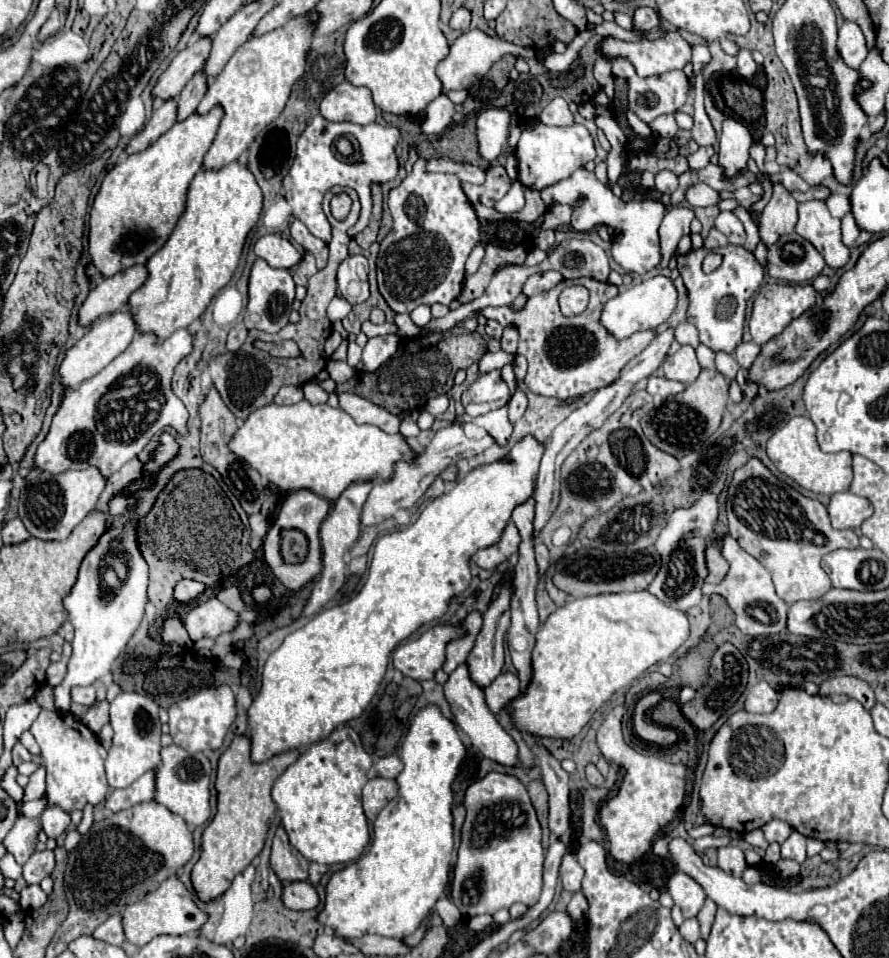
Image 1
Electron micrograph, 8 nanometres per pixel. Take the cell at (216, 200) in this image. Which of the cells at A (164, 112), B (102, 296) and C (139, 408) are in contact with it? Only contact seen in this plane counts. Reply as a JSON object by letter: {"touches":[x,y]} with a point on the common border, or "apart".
{"A":"apart","B":{"touches":[140,286]},"C":{"touches":[155,337]}}

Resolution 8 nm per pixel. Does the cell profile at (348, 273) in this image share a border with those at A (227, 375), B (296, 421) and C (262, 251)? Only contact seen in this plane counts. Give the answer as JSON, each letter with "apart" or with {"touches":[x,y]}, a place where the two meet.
{"A":{"touches":[336,273]},"B":"apart","C":"apart"}

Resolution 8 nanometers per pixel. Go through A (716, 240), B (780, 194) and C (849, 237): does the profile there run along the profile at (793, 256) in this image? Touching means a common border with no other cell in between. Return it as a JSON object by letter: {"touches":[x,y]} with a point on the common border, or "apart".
{"A":"apart","B":{"touches":[779,237]},"C":"apart"}

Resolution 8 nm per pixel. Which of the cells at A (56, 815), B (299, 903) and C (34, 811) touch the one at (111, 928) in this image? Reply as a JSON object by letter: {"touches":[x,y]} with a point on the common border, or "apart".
{"A":"apart","B":"apart","C":"apart"}

